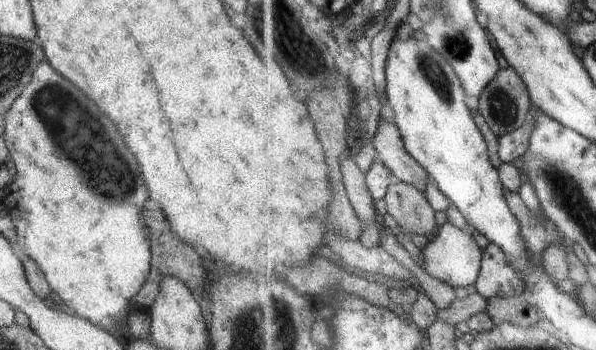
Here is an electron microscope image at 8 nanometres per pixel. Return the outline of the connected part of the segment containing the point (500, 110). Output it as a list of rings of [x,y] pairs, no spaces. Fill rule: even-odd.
[[[511,65],[500,71],[474,104],[500,138],[523,128],[535,106],[527,82]]]

